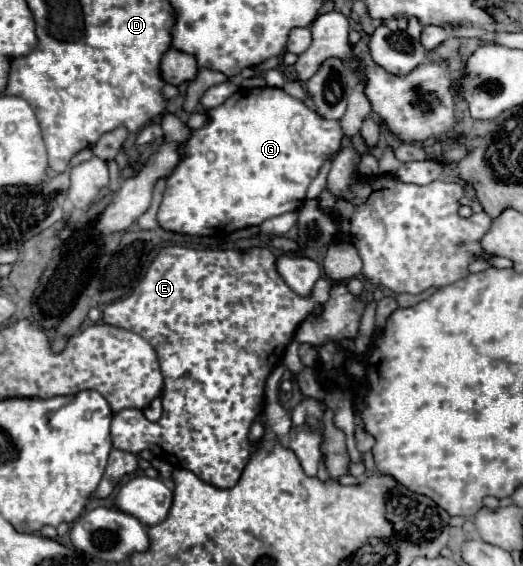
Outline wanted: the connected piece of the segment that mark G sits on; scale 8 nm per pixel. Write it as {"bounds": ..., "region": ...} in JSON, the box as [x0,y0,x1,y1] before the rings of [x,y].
{"bounds":[158,86,342,236],"region":[[[264,86],[264,88],[244,88],[244,90],[238,90],[236,94],[232,94],[226,102],[222,102],[220,106],[212,108],[212,110],[206,110],[206,114],[210,116],[208,124],[200,130],[194,130],[192,132],[192,138],[186,146],[186,156],[184,160],[178,164],[178,168],[168,176],[168,182],[166,182],[166,192],[164,192],[164,198],[162,198],[162,204],[160,204],[160,210],[158,210],[158,224],[164,228],[164,230],[170,230],[170,232],[180,232],[180,234],[188,234],[188,236],[228,236],[236,230],[242,230],[242,228],[250,228],[250,226],[258,226],[262,224],[264,220],[268,218],[276,218],[280,214],[286,214],[286,212],[298,212],[302,206],[304,206],[304,198],[306,198],[306,190],[310,186],[310,182],[318,176],[318,170],[320,166],[324,164],[326,158],[332,158],[338,150],[340,150],[340,144],[342,144],[342,128],[340,128],[340,122],[338,120],[322,120],[316,116],[316,112],[312,112],[304,100],[300,98],[294,98],[294,96],[288,96],[282,88],[270,88],[270,86]]]}

